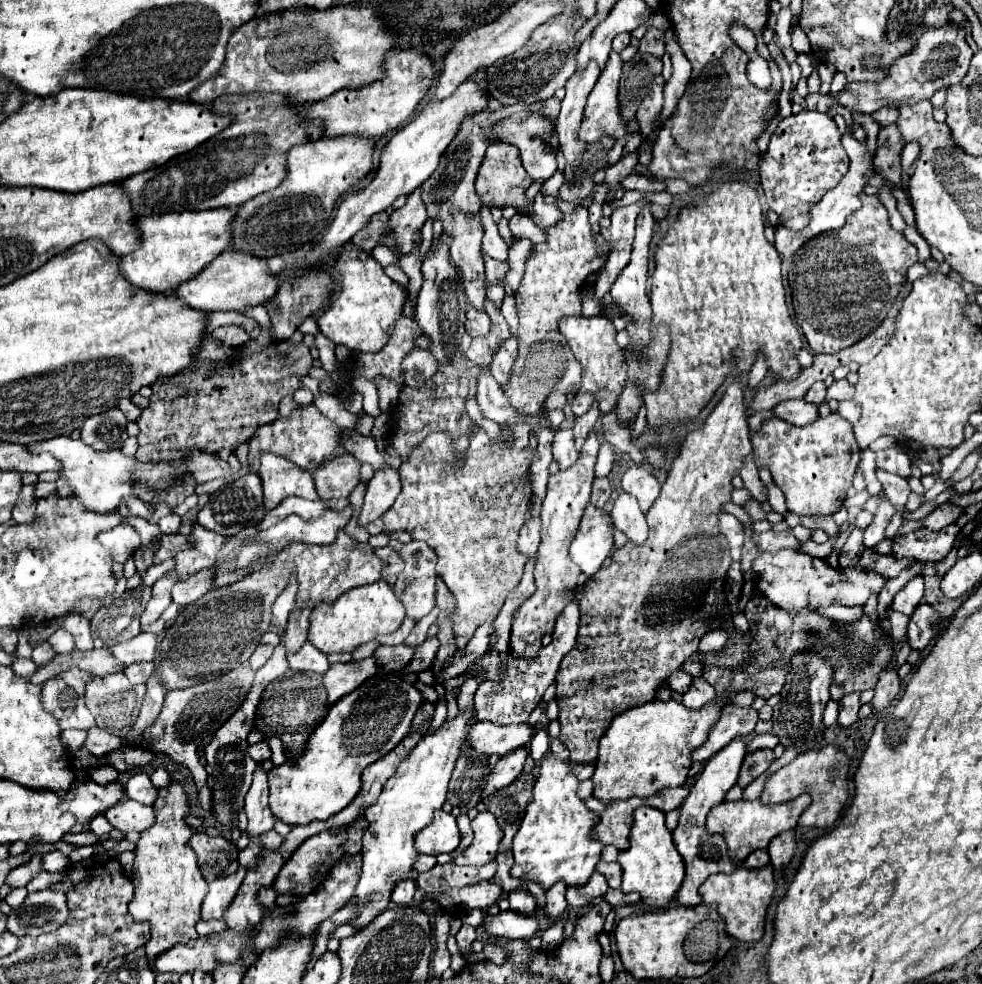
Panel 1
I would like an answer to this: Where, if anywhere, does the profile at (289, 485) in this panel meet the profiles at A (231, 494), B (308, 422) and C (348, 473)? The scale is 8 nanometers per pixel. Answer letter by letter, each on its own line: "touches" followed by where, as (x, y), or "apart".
A: touches (262, 491)
B: touches (283, 458)
C: touches (315, 487)

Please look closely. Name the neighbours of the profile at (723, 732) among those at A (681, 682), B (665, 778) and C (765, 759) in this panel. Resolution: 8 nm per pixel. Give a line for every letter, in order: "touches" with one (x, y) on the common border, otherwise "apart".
A: apart
B: touches (707, 734)
C: apart

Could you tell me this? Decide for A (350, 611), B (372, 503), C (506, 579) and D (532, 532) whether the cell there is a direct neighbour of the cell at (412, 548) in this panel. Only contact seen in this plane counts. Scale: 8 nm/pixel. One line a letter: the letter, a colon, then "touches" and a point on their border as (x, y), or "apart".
A: touches (399, 600)
B: apart
C: touches (435, 563)
D: apart

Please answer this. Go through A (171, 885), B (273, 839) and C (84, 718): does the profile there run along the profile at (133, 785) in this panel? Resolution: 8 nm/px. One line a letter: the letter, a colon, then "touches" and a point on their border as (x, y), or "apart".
A: touches (157, 797)
B: apart
C: apart

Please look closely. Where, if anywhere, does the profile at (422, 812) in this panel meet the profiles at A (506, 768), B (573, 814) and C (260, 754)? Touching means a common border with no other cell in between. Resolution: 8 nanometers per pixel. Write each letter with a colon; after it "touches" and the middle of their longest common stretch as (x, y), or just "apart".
A: apart
B: apart
C: apart

